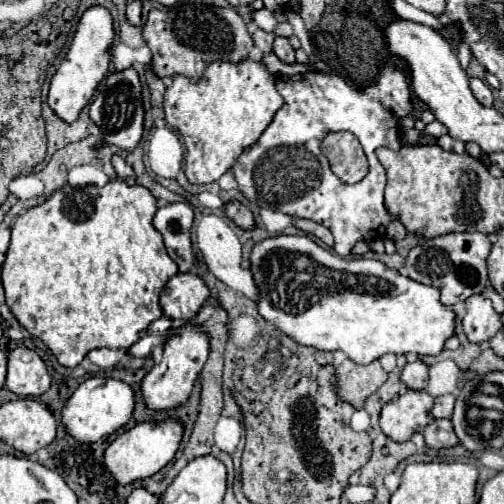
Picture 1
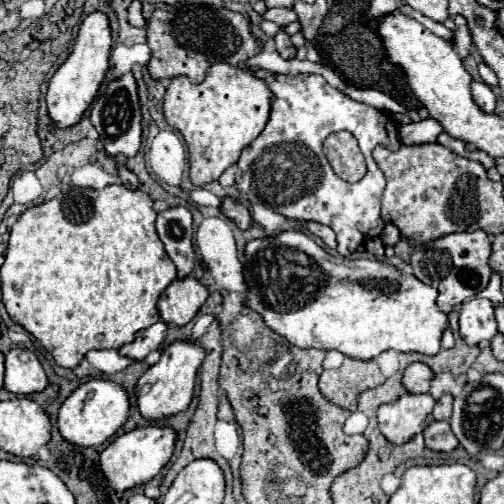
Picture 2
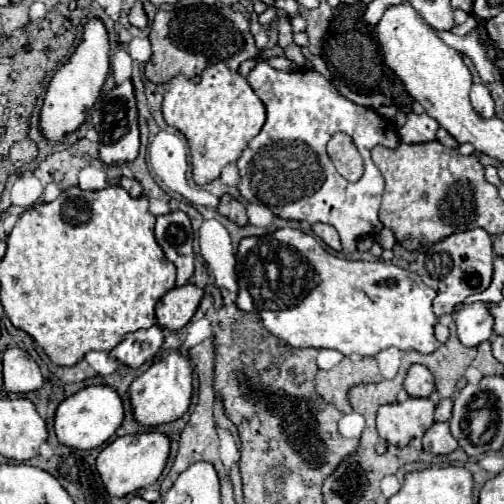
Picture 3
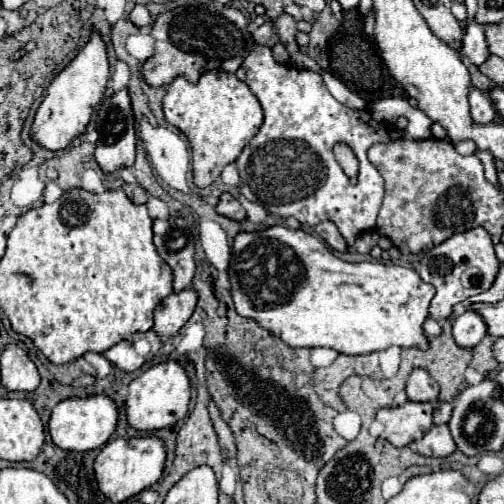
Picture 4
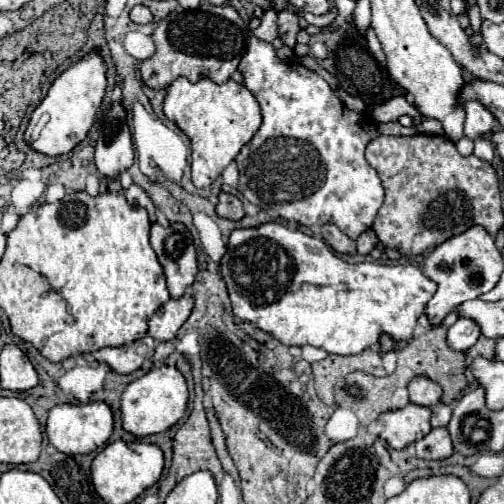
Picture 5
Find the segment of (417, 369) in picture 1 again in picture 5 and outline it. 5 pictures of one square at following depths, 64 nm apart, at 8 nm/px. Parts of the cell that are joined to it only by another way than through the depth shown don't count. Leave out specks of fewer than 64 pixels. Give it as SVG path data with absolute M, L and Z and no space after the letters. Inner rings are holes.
M412 380L408 384L408 392L410 392L410 402L428 408L438 404L442 396L442 388L432 380Z

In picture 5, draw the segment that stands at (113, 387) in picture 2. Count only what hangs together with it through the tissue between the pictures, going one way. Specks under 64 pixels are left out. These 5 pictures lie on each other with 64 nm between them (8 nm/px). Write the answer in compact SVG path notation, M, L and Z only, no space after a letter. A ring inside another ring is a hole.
M92 402L92 404L60 404L54 406L48 412L46 422L46 436L50 444L64 454L90 454L104 446L112 434L114 418L112 410L104 402Z

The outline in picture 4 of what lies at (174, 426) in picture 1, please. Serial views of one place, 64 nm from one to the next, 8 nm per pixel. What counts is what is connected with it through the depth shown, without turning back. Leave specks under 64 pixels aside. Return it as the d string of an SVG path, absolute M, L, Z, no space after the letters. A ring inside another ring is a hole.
M154 436L130 438L130 440L116 438L108 442L94 460L94 474L96 474L98 488L108 500L126 502L128 498L136 496L140 490L160 480L162 470L164 470L164 460L166 460L164 444Z

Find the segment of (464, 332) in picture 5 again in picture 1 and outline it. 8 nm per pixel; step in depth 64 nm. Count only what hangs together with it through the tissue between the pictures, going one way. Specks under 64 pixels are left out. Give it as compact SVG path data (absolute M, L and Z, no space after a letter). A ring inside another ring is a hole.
M474 294L466 300L466 314L462 318L462 328L470 342L480 344L484 340L490 340L496 332L500 332L502 324L492 302L482 294Z

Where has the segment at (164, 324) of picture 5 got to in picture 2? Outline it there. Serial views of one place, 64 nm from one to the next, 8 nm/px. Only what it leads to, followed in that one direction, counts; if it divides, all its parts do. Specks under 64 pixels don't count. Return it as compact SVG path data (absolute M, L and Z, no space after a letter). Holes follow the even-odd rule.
M194 278L174 280L158 300L160 318L170 326L188 324L208 298L208 290Z

